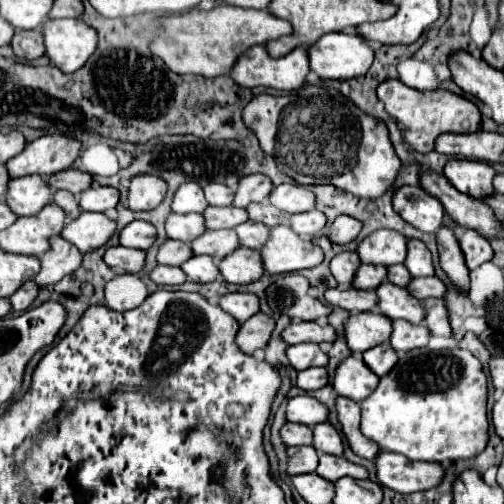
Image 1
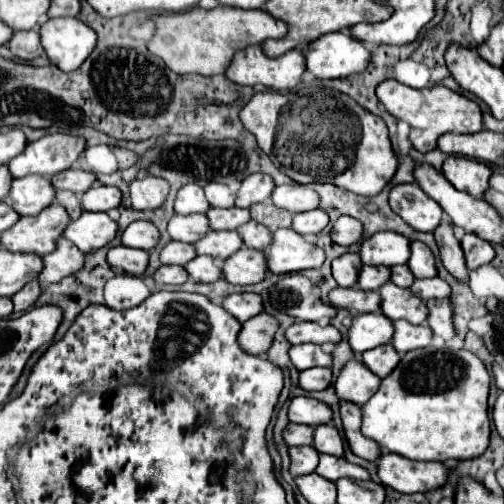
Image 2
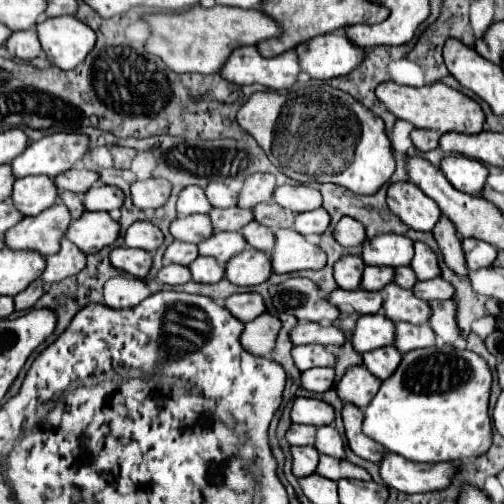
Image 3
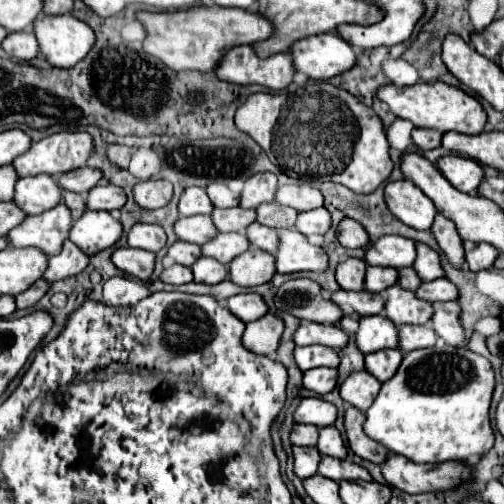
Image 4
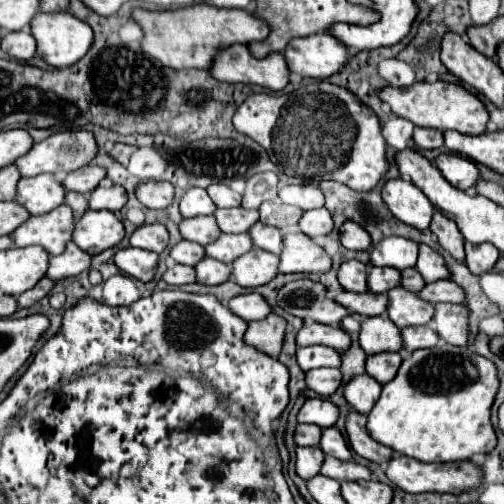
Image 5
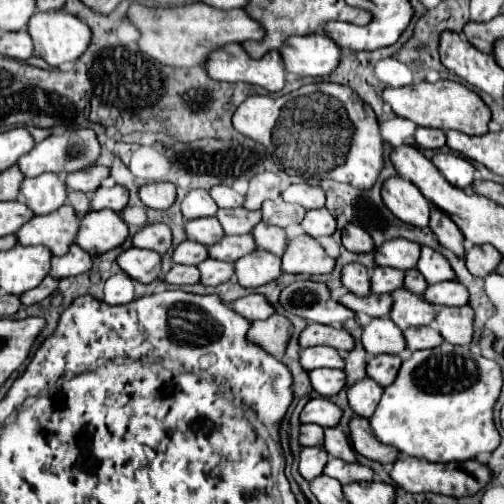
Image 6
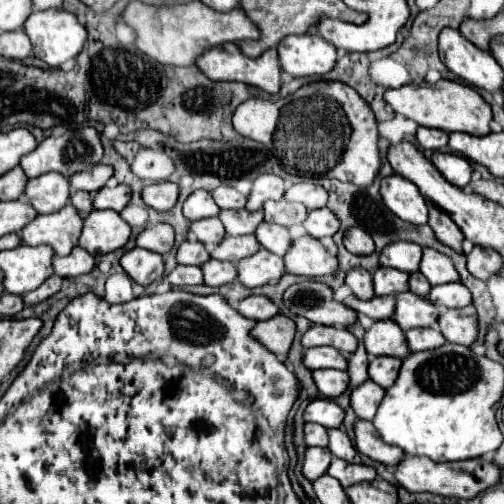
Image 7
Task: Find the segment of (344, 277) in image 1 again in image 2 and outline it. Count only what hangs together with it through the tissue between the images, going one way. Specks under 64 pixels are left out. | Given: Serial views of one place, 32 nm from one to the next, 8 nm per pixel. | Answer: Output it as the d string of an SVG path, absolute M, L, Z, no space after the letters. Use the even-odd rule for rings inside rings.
M342 254L332 262L332 274L338 286L354 288L358 282L358 274L362 268L362 260L358 254Z

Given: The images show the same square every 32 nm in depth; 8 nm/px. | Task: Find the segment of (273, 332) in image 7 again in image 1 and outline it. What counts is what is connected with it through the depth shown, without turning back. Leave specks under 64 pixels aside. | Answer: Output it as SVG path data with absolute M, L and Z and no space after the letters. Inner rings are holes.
M258 312L256 316L252 316L250 320L246 320L240 326L240 330L236 334L238 348L246 354L254 354L258 348L264 350L268 346L268 340L272 336L274 326L276 326L274 318L270 318L264 312Z

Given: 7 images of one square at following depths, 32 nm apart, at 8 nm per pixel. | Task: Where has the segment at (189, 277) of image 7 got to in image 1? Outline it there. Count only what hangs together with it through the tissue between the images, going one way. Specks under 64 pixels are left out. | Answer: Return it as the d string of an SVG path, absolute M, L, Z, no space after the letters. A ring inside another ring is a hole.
M156 266L154 272L150 274L150 278L156 282L156 284L184 284L186 282L186 274L178 268L178 266Z

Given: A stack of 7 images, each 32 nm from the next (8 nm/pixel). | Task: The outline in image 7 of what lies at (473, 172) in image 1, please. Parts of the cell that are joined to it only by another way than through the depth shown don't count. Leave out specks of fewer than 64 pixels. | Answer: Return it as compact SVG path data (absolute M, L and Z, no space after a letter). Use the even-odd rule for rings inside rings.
M434 152L430 156L430 162L440 170L440 174L454 186L464 188L470 182L472 166L464 156L452 154L452 152Z

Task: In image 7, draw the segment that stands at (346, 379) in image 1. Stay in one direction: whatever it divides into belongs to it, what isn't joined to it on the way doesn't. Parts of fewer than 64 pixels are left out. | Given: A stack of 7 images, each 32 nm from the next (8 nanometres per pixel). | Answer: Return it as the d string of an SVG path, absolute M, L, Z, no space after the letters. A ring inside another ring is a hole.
M372 380L364 382L362 386L358 386L356 390L352 390L352 400L350 400L350 406L352 410L356 412L356 416L360 420L368 420L372 422L374 416L376 416L376 410L384 398L386 390L380 388L378 384L374 384Z

